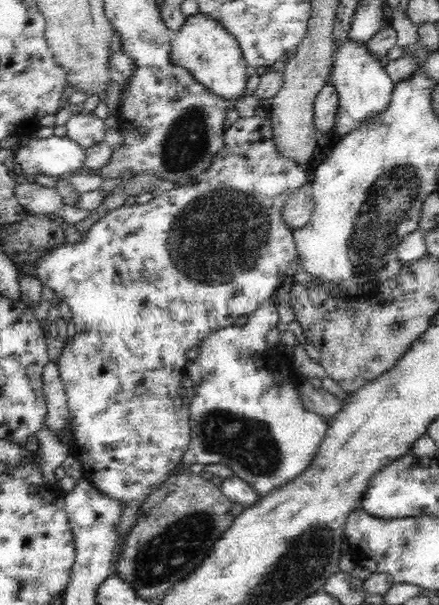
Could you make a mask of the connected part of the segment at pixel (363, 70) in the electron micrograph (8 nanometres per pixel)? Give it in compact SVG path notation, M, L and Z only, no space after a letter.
M347 37L333 53L334 61L329 77L338 90L339 105L335 119L335 133L346 136L366 123L367 119L379 116L389 107L394 83L379 59L373 57L366 44L353 44Z

